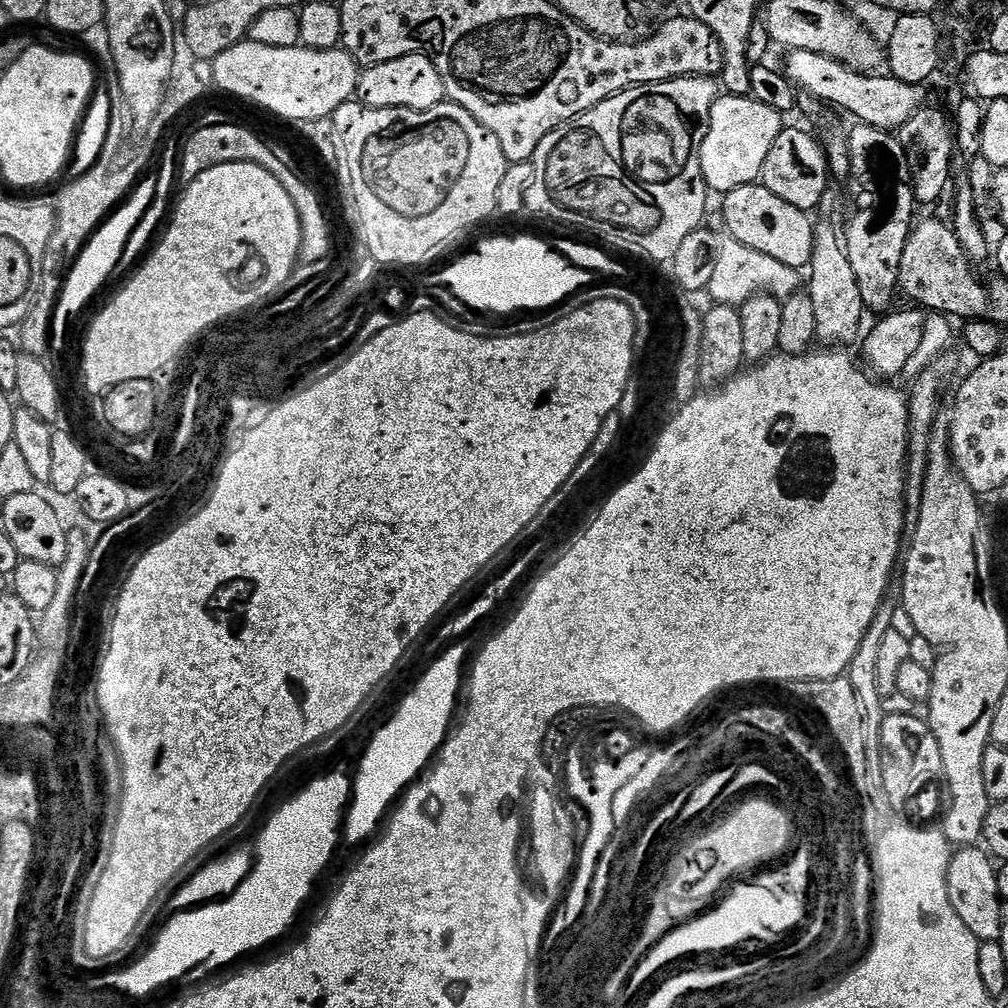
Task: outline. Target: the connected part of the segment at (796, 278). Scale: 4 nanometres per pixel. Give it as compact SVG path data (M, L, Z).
M727 234L721 236L720 249L715 249L710 282L706 289L707 295L712 295L715 303L739 306L761 294L787 298L801 291L802 276L797 269L778 262L778 258L770 258L770 254L762 254L762 250L742 246L738 238Z

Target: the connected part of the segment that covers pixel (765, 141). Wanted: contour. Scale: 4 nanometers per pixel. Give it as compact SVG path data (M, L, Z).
M717 95L714 106L710 110L710 122L708 133L700 147L700 161L702 162L702 174L709 189L713 193L727 194L738 190L738 186L754 184L760 180L760 171L766 162L766 154L770 154L770 146L774 146L774 138L783 132L786 127L785 117L775 112L770 106L752 96Z

